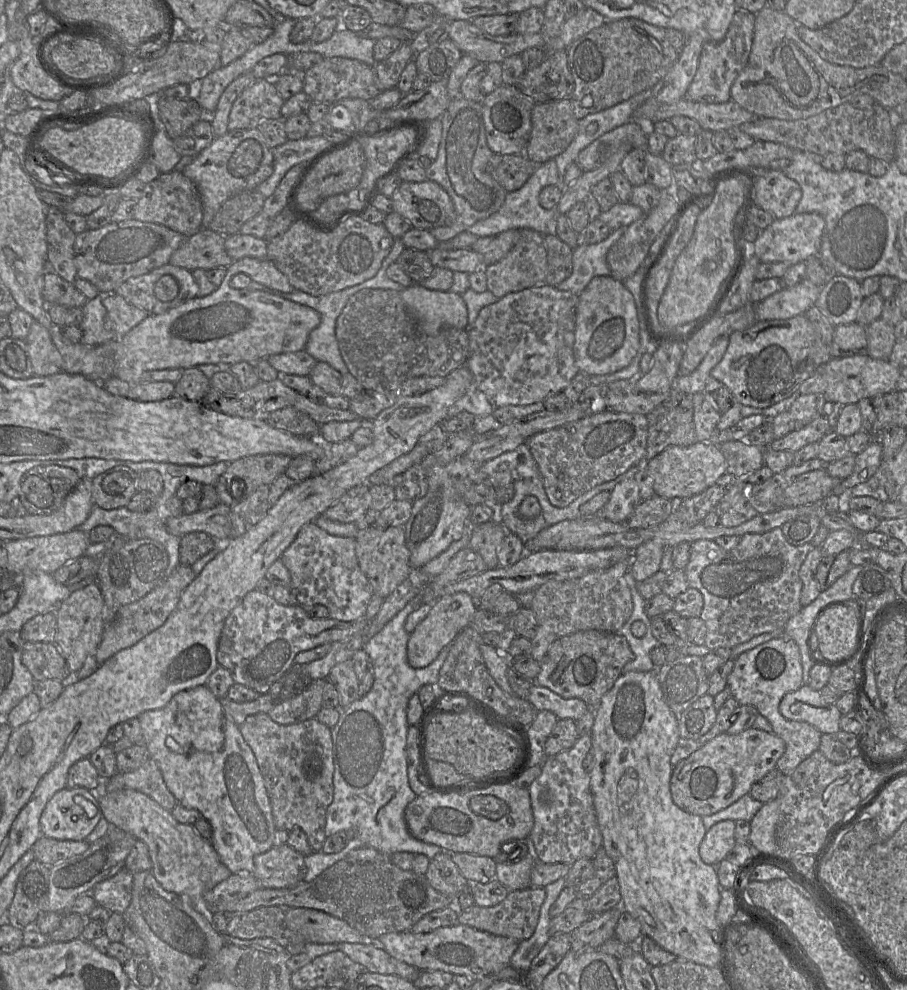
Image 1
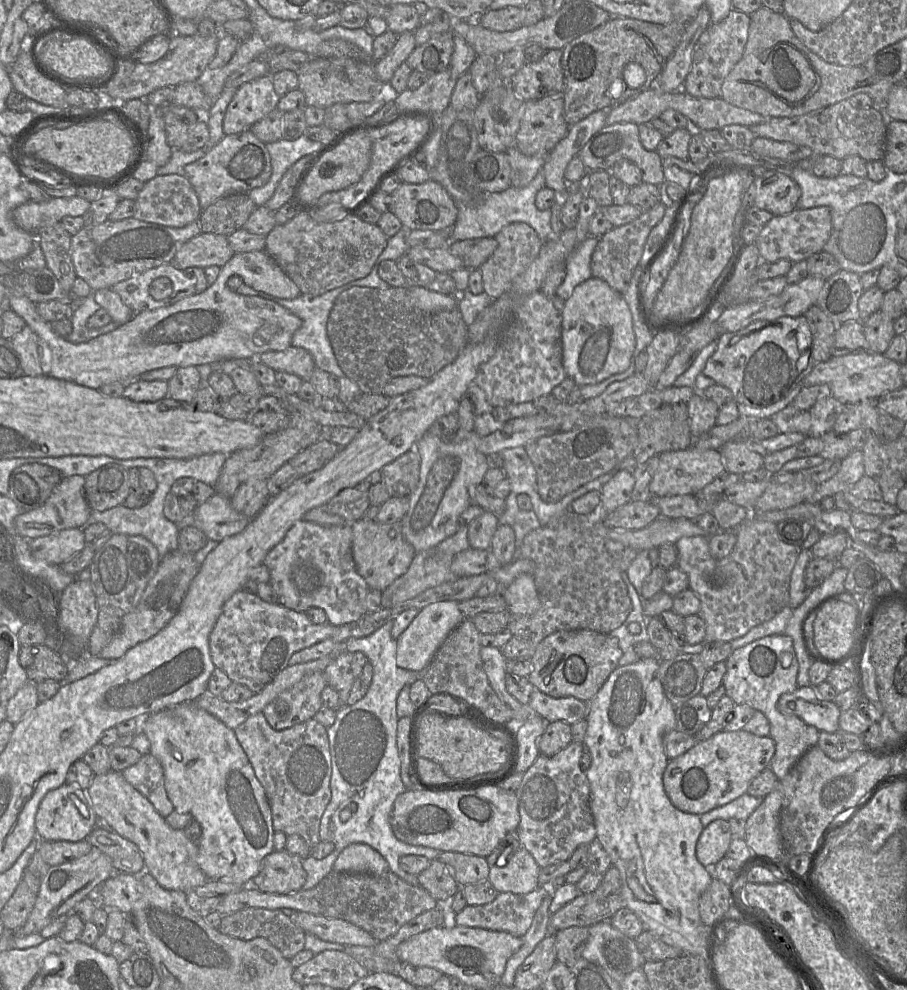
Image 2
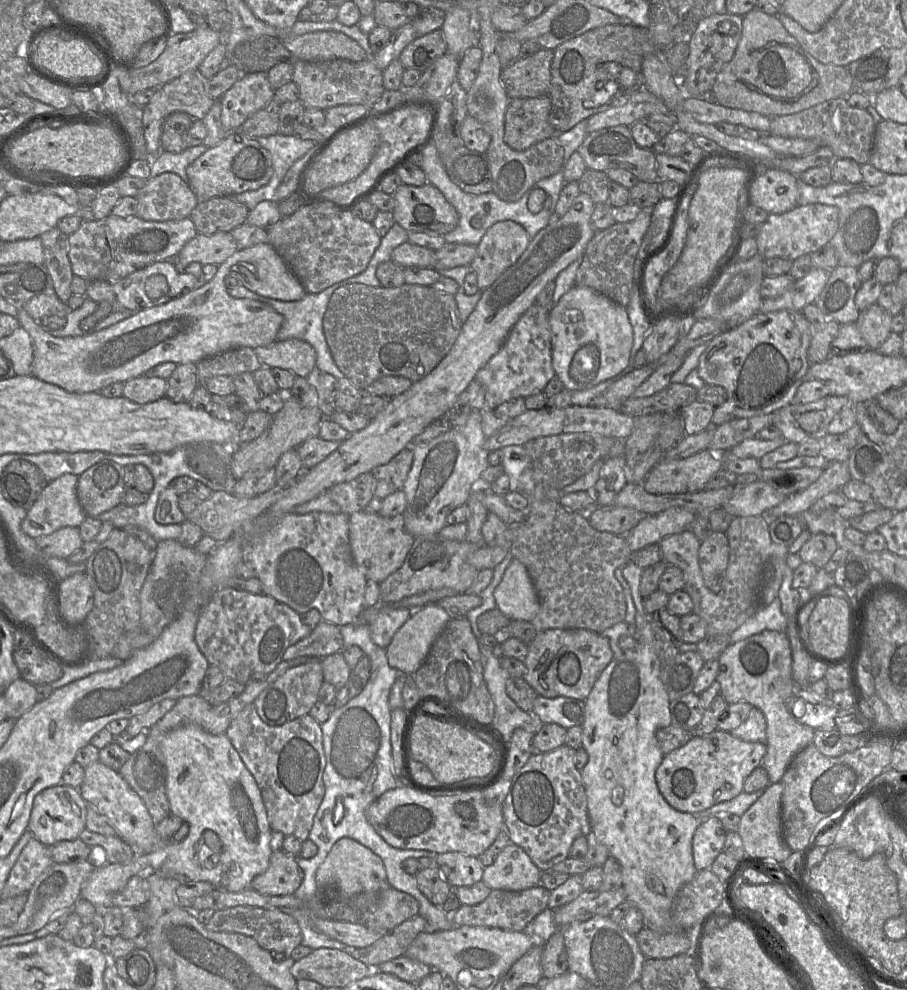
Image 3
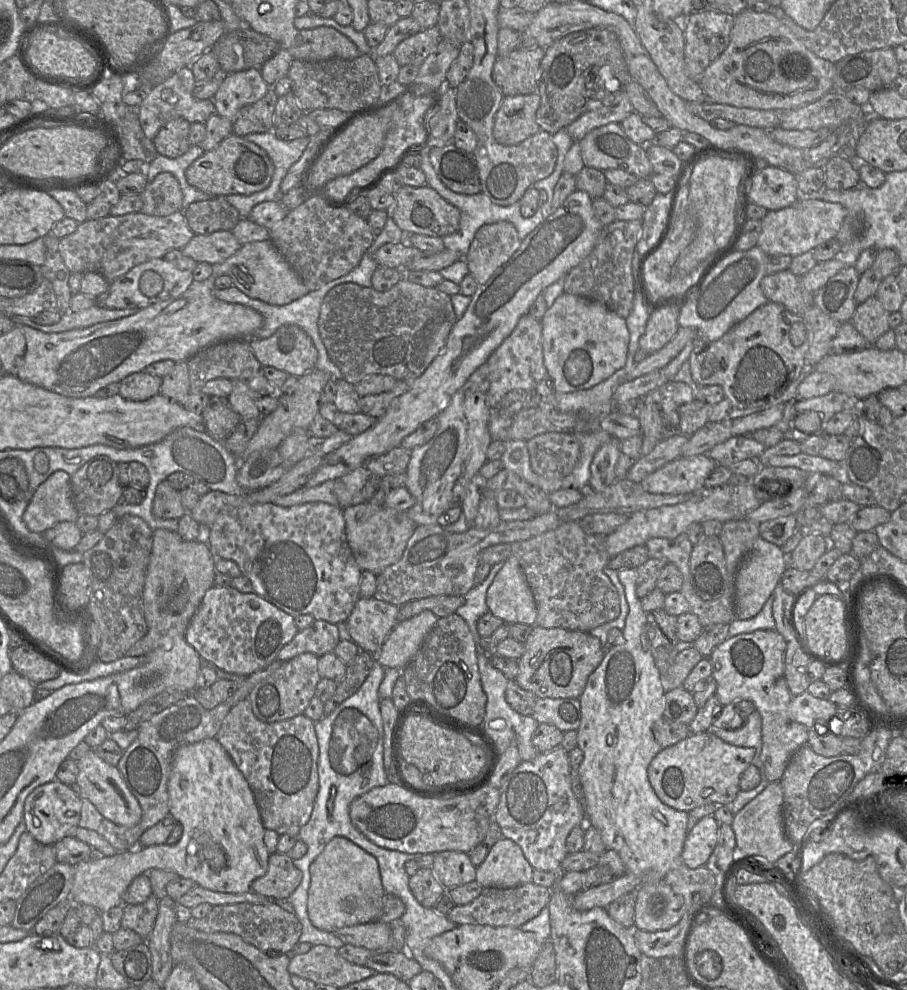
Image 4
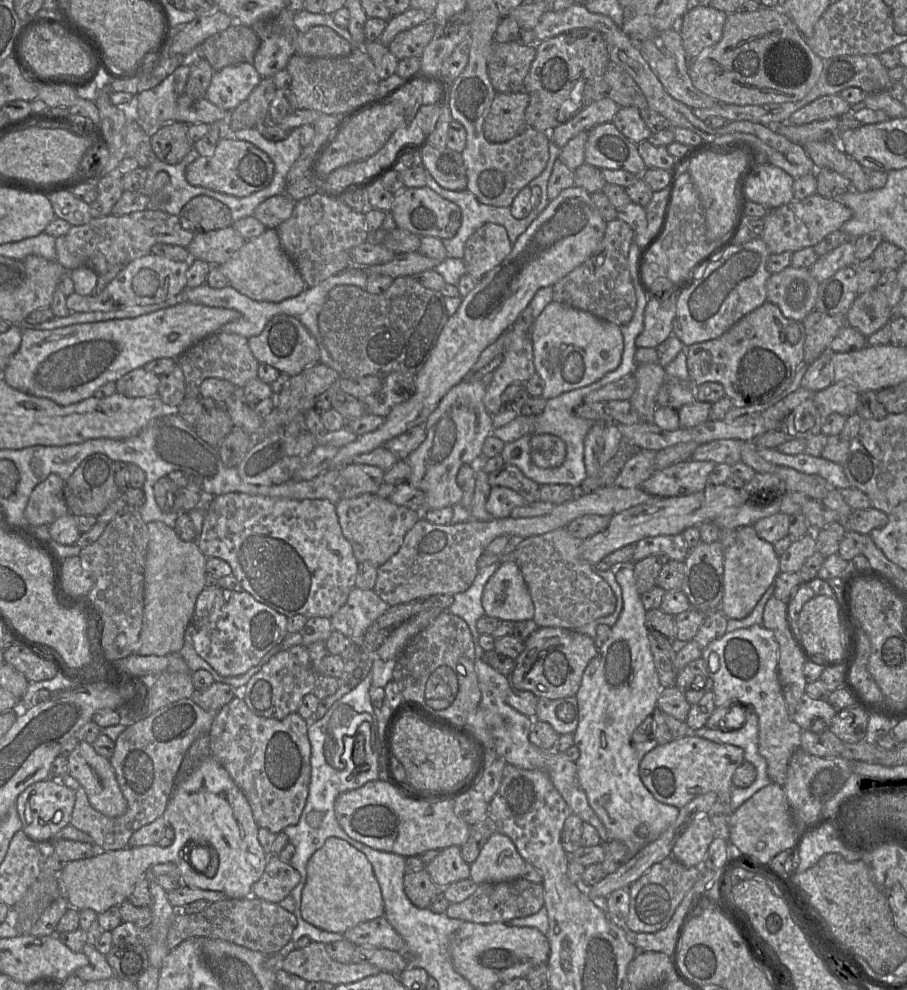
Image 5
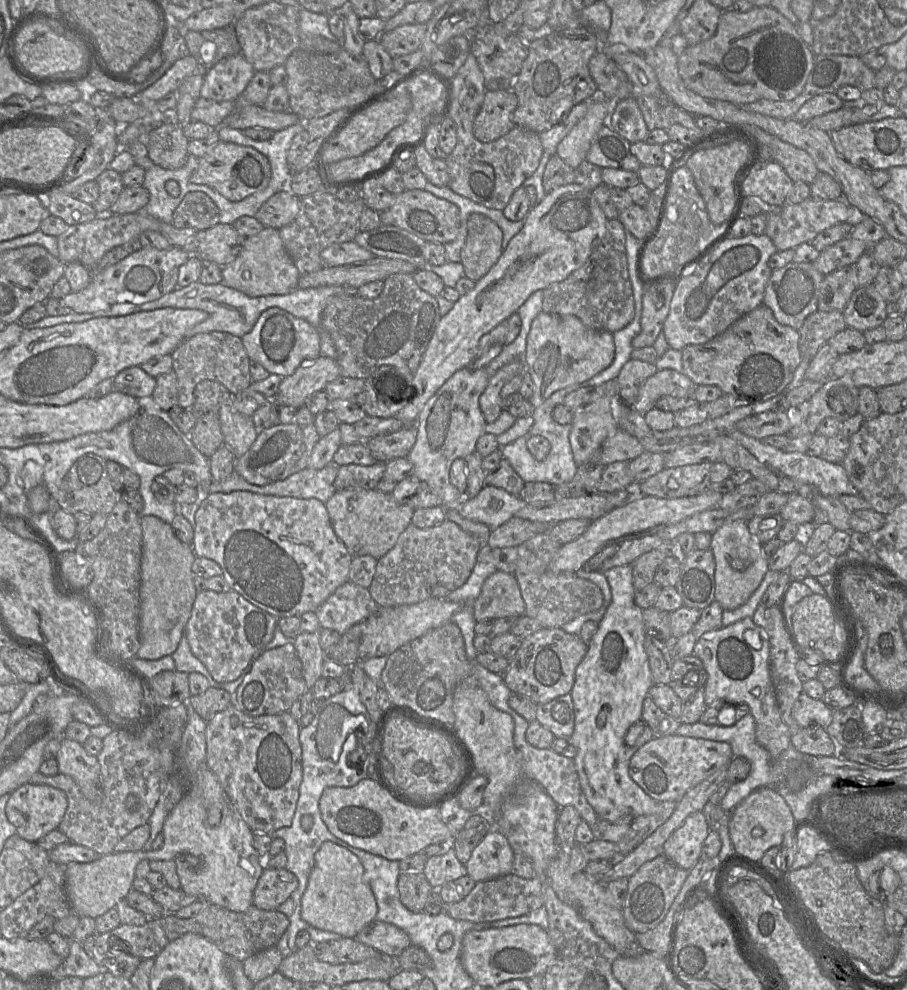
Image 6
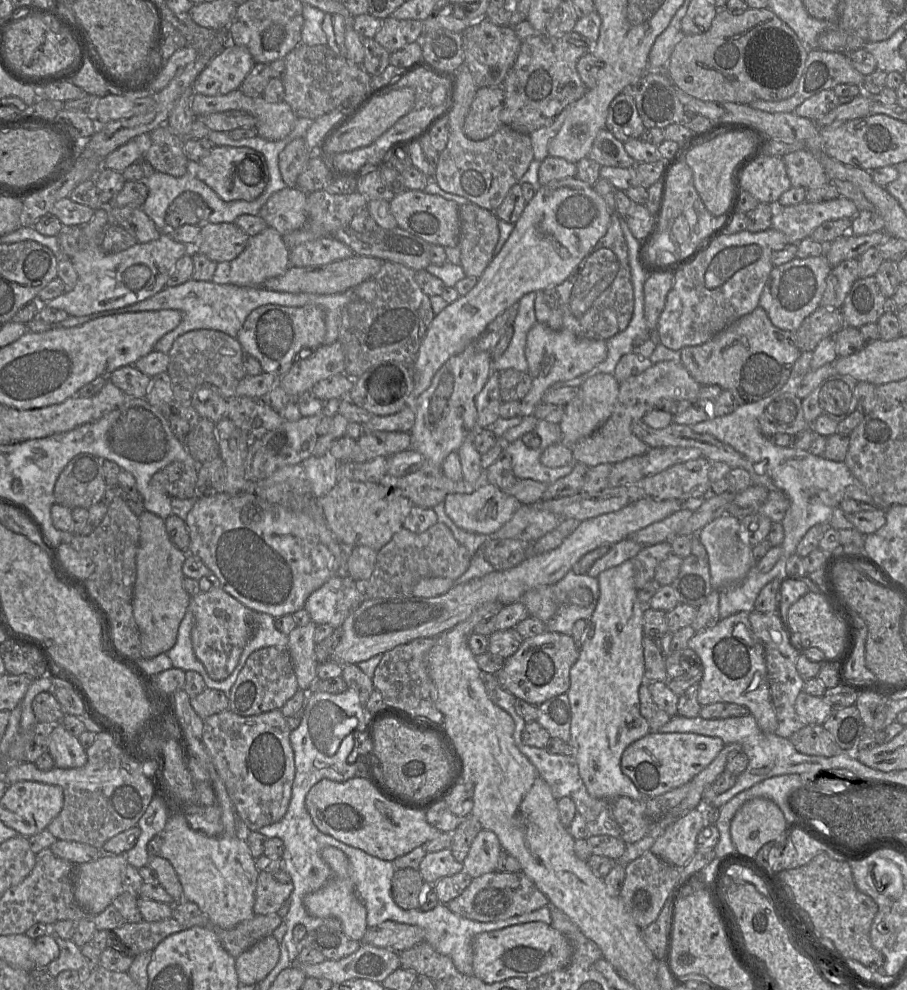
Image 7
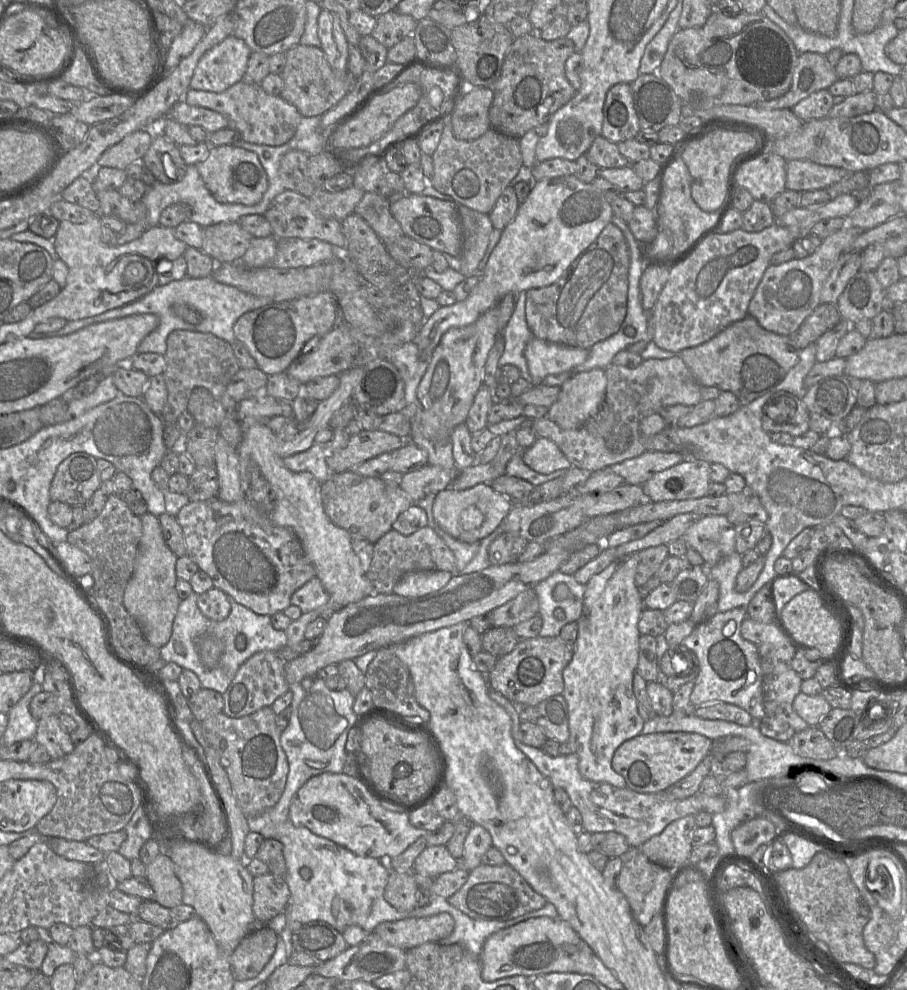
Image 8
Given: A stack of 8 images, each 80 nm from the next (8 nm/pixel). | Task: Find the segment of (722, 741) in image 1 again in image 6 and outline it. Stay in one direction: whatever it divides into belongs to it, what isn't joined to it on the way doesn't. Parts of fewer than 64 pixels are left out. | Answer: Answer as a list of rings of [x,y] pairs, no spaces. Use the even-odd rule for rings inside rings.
[[[673,734],[653,738],[631,757],[629,775],[651,798],[665,802],[679,802],[688,790],[695,787],[734,757],[727,742]]]

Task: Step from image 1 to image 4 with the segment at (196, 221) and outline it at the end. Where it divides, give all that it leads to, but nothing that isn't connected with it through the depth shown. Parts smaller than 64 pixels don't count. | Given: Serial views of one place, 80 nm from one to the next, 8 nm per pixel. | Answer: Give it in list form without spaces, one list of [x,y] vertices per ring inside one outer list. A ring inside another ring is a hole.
[[[162,172],[147,183],[142,193],[143,207],[141,213],[150,216],[168,216],[182,211],[183,193],[177,178]]]

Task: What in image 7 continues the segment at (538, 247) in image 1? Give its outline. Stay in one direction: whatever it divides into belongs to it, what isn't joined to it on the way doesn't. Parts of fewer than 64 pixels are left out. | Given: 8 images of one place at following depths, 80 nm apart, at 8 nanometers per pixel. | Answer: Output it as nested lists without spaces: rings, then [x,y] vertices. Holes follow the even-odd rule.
[[[476,204],[459,206],[461,267],[469,278],[478,279],[493,257],[499,240],[498,218]]]

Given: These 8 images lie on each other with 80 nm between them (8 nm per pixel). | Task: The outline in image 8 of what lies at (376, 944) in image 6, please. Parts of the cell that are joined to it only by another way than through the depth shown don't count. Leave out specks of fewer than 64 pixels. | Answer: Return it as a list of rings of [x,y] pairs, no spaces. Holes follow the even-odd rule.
[[[441,912],[428,917],[411,917],[382,922],[373,932],[387,943],[408,951],[426,942],[439,942],[455,927],[452,916]]]

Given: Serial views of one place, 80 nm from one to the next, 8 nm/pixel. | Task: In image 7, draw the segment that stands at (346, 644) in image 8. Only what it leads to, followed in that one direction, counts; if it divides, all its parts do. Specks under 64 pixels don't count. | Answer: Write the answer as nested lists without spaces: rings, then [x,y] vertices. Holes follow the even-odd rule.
[[[642,496],[637,501],[630,503],[618,511],[580,522],[577,528],[557,548],[551,551],[536,554],[508,570],[494,570],[483,577],[474,578],[465,583],[454,584],[445,594],[429,598],[412,596],[366,599],[348,615],[342,626],[338,628],[342,630],[342,637],[330,655],[330,661],[337,662],[340,665],[347,663],[357,665],[359,662],[368,660],[378,654],[383,654],[398,645],[406,644],[414,639],[437,637],[443,632],[452,629],[458,623],[465,621],[481,604],[497,601],[507,605],[519,601],[520,597],[531,589],[542,585],[556,584],[588,552],[600,546],[611,546],[629,539],[635,532],[661,521],[683,508],[688,508],[688,505],[695,505],[695,503],[685,503],[678,500],[657,500],[652,497]]]

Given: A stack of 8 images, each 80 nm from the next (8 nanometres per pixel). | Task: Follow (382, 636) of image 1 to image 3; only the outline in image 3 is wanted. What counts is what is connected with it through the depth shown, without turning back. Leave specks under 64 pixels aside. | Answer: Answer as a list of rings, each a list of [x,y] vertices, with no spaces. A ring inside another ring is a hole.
[[[356,623],[342,625],[340,632],[343,646],[358,646],[369,658],[371,675],[362,692],[343,707],[331,711],[328,720],[321,724],[326,765],[323,773],[325,794],[314,816],[308,839],[318,848],[317,854],[308,859],[297,858],[304,872],[304,879],[293,895],[306,904],[316,900],[319,888],[316,871],[331,848],[341,838],[351,838],[378,855],[384,864],[389,886],[410,894],[419,902],[418,915],[427,920],[425,932],[449,930],[454,927],[450,917],[441,907],[433,905],[419,890],[415,876],[406,873],[402,862],[408,858],[432,857],[437,853],[426,850],[398,849],[389,845],[373,828],[366,817],[367,808],[383,793],[398,787],[394,776],[391,745],[391,707],[389,694],[397,678],[406,675],[392,668],[387,659],[386,648],[376,645],[368,625]]]

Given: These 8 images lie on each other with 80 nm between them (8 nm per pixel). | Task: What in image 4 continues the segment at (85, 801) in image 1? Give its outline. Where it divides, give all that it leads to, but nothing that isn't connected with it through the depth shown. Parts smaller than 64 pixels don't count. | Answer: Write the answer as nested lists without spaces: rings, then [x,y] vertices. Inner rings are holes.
[[[53,780],[36,787],[26,797],[22,820],[25,822],[26,831],[39,843],[54,845],[59,840],[70,836],[70,831],[78,826],[81,806],[80,797],[70,786]]]

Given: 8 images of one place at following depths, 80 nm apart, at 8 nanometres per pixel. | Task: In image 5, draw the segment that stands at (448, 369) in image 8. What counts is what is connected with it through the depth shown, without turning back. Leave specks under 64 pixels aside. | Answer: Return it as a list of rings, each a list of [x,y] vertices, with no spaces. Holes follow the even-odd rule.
[[[464,379],[453,386],[425,421],[425,440],[406,458],[406,461],[411,467],[411,476],[408,482],[425,494],[425,502],[423,506],[417,510],[417,512],[420,513],[420,518],[422,518],[423,514],[427,511],[452,507],[461,502],[463,492],[457,483],[458,471],[463,465],[478,464],[482,459],[483,443],[489,435],[492,435],[493,431],[492,415],[488,413],[483,402],[486,388],[487,387],[481,383],[481,380],[469,379]]]

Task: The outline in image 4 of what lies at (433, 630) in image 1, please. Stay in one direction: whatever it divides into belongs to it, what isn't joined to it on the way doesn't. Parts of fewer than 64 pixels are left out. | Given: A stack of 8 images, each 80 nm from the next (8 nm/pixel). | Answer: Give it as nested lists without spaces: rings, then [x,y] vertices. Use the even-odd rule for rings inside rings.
[[[427,610],[399,622],[379,651],[373,653],[374,659],[385,668],[403,669],[416,655],[438,619],[438,616]]]

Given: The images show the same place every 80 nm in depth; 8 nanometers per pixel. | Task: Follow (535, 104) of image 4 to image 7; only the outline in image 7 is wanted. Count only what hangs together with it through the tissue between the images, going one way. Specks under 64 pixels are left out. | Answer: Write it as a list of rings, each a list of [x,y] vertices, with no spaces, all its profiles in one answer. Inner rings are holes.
[[[479,87],[465,117],[463,131],[473,141],[484,140],[501,126],[499,115],[503,107],[501,87]]]

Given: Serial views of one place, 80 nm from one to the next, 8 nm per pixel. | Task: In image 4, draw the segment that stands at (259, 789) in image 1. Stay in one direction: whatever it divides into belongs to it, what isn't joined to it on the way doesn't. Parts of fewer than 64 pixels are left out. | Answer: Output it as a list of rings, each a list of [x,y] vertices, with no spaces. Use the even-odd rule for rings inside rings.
[[[215,738],[182,745],[174,752],[168,779],[168,795],[169,815],[183,828],[180,840],[174,845],[161,844],[134,848],[118,852],[114,856],[103,856],[102,858],[89,859],[78,863],[75,866],[70,893],[70,900],[75,906],[90,905],[101,913],[112,907],[123,905],[123,895],[133,879],[140,874],[148,873],[152,869],[171,871],[180,878],[194,881],[199,887],[230,894],[241,894],[250,891],[252,882],[267,872],[270,854],[263,842],[265,828],[253,792],[228,753]],[[203,834],[208,835],[220,845],[226,866],[219,873],[213,872],[206,860],[198,860],[197,852],[202,849]]]

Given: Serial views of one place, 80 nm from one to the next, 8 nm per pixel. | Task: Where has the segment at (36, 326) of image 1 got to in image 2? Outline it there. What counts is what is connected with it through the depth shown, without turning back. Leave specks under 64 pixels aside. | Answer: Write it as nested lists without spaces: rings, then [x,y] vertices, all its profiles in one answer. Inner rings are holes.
[[[27,325],[15,336],[11,343],[19,354],[23,376],[42,376],[41,365],[41,340],[38,335]]]

